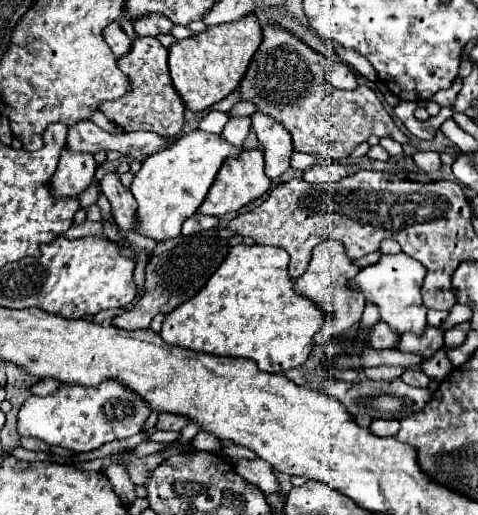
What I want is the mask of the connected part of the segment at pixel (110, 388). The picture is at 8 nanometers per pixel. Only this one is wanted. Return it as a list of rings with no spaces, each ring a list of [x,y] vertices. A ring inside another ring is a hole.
[[[104,381],[96,389],[60,385],[56,395],[28,397],[18,411],[16,429],[22,437],[34,437],[48,445],[60,445],[74,453],[94,451],[108,441],[132,437],[142,431],[142,423],[150,415],[144,399],[136,393],[126,391],[118,381]]]

